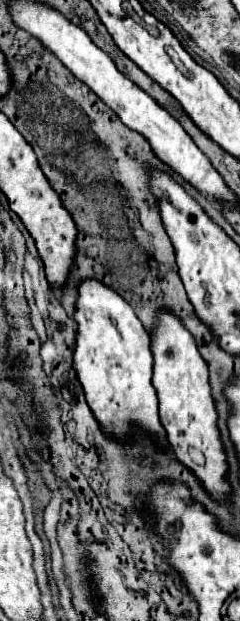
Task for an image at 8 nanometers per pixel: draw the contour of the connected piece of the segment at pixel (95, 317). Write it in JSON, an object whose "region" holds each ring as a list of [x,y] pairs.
{"region":[[[86,279],[78,285],[78,297],[76,297],[76,303],[74,303],[74,321],[76,321],[76,347],[74,347],[74,371],[78,375],[78,381],[80,385],[84,387],[84,393],[86,393],[86,401],[94,413],[94,417],[102,423],[102,429],[110,435],[116,435],[116,437],[126,437],[128,433],[134,431],[134,425],[138,429],[146,429],[150,433],[154,433],[160,441],[162,447],[168,445],[166,441],[166,435],[164,435],[164,427],[160,427],[160,421],[158,421],[158,399],[156,399],[156,389],[152,387],[152,353],[150,353],[150,337],[148,337],[148,331],[144,329],[142,321],[136,317],[134,309],[128,305],[128,301],[118,295],[116,291],[112,291],[110,287],[106,287],[104,283],[100,283],[98,279]]]}

